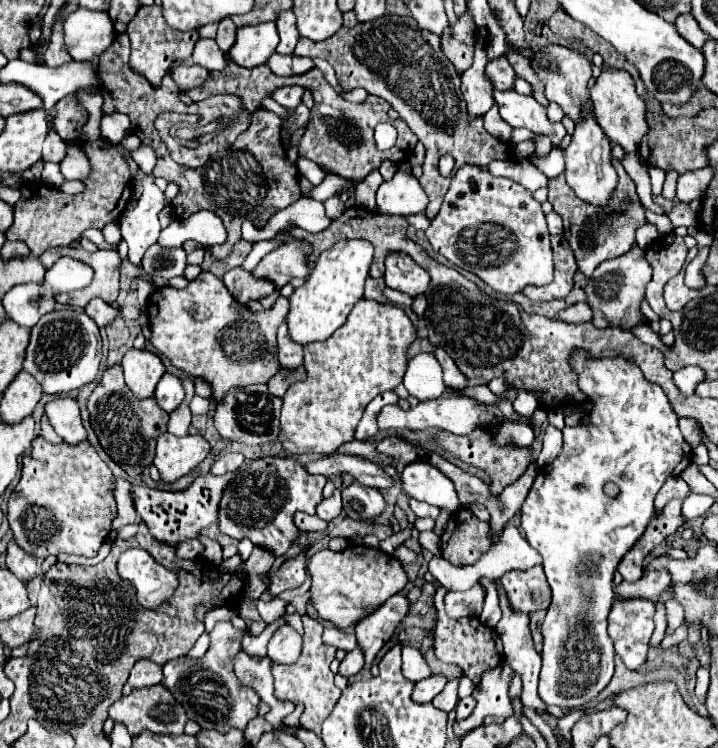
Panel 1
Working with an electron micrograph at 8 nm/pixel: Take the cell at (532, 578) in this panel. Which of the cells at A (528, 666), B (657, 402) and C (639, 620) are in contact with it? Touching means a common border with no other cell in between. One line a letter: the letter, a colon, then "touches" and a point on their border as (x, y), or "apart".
A: touches (509, 603)
B: touches (548, 585)
C: apart

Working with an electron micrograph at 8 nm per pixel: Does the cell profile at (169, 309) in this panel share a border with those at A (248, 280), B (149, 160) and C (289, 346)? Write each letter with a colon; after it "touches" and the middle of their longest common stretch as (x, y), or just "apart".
A: touches (232, 294)
B: apart
C: touches (276, 345)

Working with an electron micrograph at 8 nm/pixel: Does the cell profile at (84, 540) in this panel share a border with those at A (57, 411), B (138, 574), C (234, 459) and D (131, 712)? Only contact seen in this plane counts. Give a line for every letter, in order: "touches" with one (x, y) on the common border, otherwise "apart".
A: touches (74, 444)
B: apart
C: apart
D: apart

